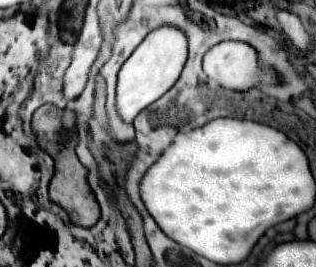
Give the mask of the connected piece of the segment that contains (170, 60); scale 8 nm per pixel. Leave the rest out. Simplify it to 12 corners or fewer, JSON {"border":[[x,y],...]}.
{"border":[[163,26],[119,70],[123,122],[159,100],[179,78],[187,38]]}

